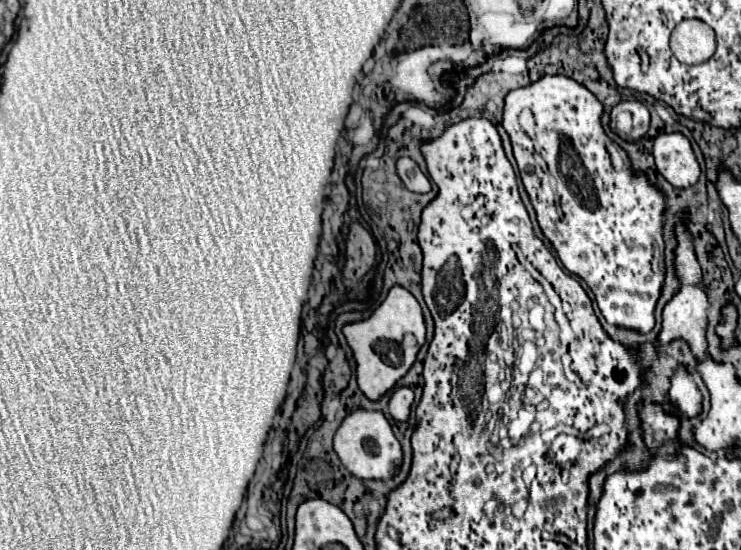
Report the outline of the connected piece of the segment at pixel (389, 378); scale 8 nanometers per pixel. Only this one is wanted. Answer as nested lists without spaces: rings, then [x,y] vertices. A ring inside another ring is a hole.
[[[394,287],[390,289],[384,303],[372,313],[370,319],[354,325],[346,325],[344,335],[358,363],[358,369],[356,369],[358,387],[370,401],[378,401],[384,393],[392,391],[394,385],[414,365],[416,355],[426,341],[426,323],[424,323],[422,309],[418,301],[412,297],[412,293],[408,293],[404,287]],[[408,335],[414,339],[412,345],[406,343]]]

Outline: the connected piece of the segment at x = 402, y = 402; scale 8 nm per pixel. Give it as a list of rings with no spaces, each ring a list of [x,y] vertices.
[[[398,387],[392,397],[390,397],[390,405],[388,411],[396,421],[408,421],[410,417],[410,407],[414,403],[414,393],[408,387]]]

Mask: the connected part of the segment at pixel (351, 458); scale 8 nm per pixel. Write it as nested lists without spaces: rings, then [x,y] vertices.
[[[358,409],[350,413],[334,435],[334,451],[340,457],[342,465],[358,479],[392,479],[396,467],[402,465],[402,447],[394,437],[392,427],[384,413]]]

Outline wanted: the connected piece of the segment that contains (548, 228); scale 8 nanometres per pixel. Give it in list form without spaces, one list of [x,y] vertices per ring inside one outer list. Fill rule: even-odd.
[[[544,75],[540,81],[528,85],[528,87],[520,87],[508,93],[506,97],[506,105],[504,105],[504,129],[508,131],[510,139],[512,139],[512,149],[514,149],[514,157],[518,161],[518,169],[520,169],[520,177],[522,183],[530,195],[530,201],[536,209],[536,219],[538,225],[544,233],[544,237],[552,243],[554,251],[558,253],[562,265],[572,273],[582,277],[588,287],[592,289],[598,309],[604,315],[604,319],[614,325],[614,327],[622,327],[622,329],[632,329],[638,331],[642,335],[648,335],[654,329],[654,309],[656,309],[656,301],[660,299],[662,293],[662,285],[664,285],[664,275],[666,275],[666,265],[664,265],[664,237],[662,237],[662,227],[664,227],[664,211],[666,211],[666,197],[660,191],[660,187],[656,187],[654,183],[650,183],[648,175],[644,171],[634,171],[628,159],[628,153],[616,145],[606,133],[604,127],[600,123],[600,117],[604,113],[602,103],[594,97],[594,93],[590,93],[584,85],[576,83],[570,77],[564,75]]]

